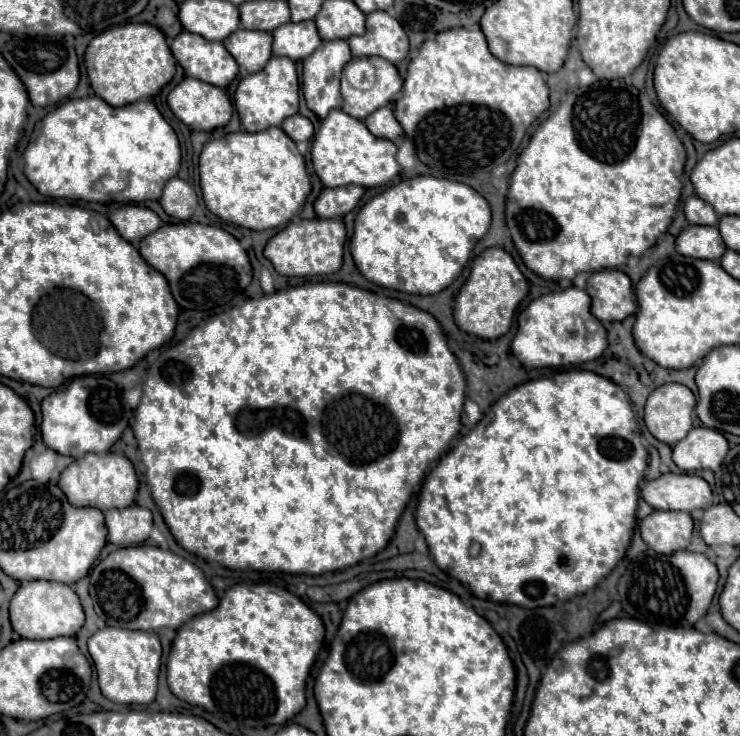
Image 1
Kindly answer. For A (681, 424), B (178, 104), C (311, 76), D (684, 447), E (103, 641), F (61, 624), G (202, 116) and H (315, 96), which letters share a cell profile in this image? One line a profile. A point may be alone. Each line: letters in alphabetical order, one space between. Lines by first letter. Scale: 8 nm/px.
A
B G
C H
D
E
F

